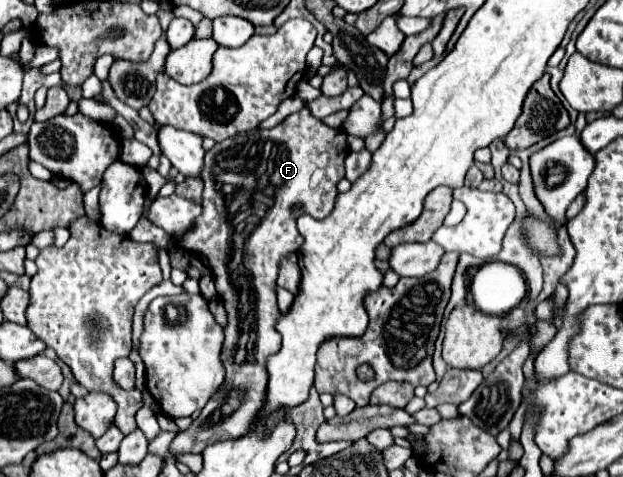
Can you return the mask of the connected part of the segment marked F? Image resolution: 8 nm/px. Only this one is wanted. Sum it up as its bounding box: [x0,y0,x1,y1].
[169,106,349,458]

